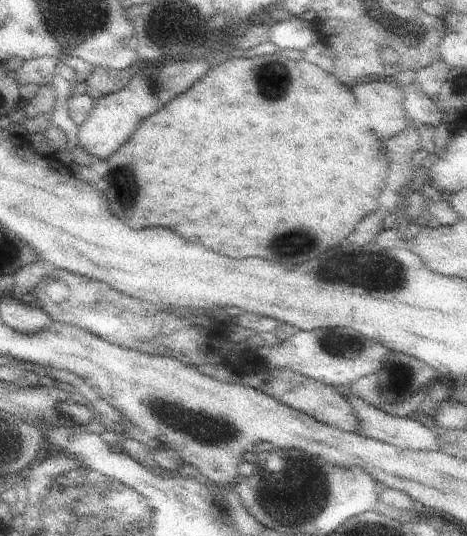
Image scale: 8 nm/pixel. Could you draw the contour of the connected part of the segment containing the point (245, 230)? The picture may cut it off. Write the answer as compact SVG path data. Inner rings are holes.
M264 54L261 56L255 56L253 58L246 58L240 55L239 58L228 58L226 62L220 65L214 66L207 74L204 79L201 79L196 85L193 85L188 91L170 100L168 105L165 105L162 109L159 109L154 115L143 119L134 135L125 143L122 147L114 154L109 157L109 172L106 175L105 180L107 181L107 188L105 194L116 217L120 217L122 221L126 221L126 225L130 225L132 229L142 229L142 227L156 227L156 225L162 225L162 227L168 227L176 233L180 233L182 237L186 237L190 243L202 243L204 247L212 249L212 251L218 251L222 255L228 255L228 257L262 257L262 259L270 259L270 261L278 261L278 263L304 263L314 258L322 258L324 253L337 245L344 242L347 237L354 233L354 230L358 227L360 221L365 217L368 217L371 213L374 213L379 206L380 194L384 191L389 176L389 161L387 155L384 153L385 147L384 142L378 137L378 134L372 129L366 129L366 127L356 127L358 123L354 119L350 119L354 113L356 113L358 105L356 105L356 97L352 95L352 87L346 87L342 85L341 81L338 81L334 75L328 75L326 71L322 71L318 65L302 59L293 60L278 54Z

